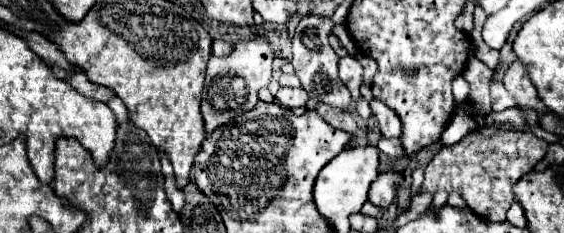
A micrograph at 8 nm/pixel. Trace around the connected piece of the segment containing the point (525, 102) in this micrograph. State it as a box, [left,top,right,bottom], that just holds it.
[503,61,547,115]

